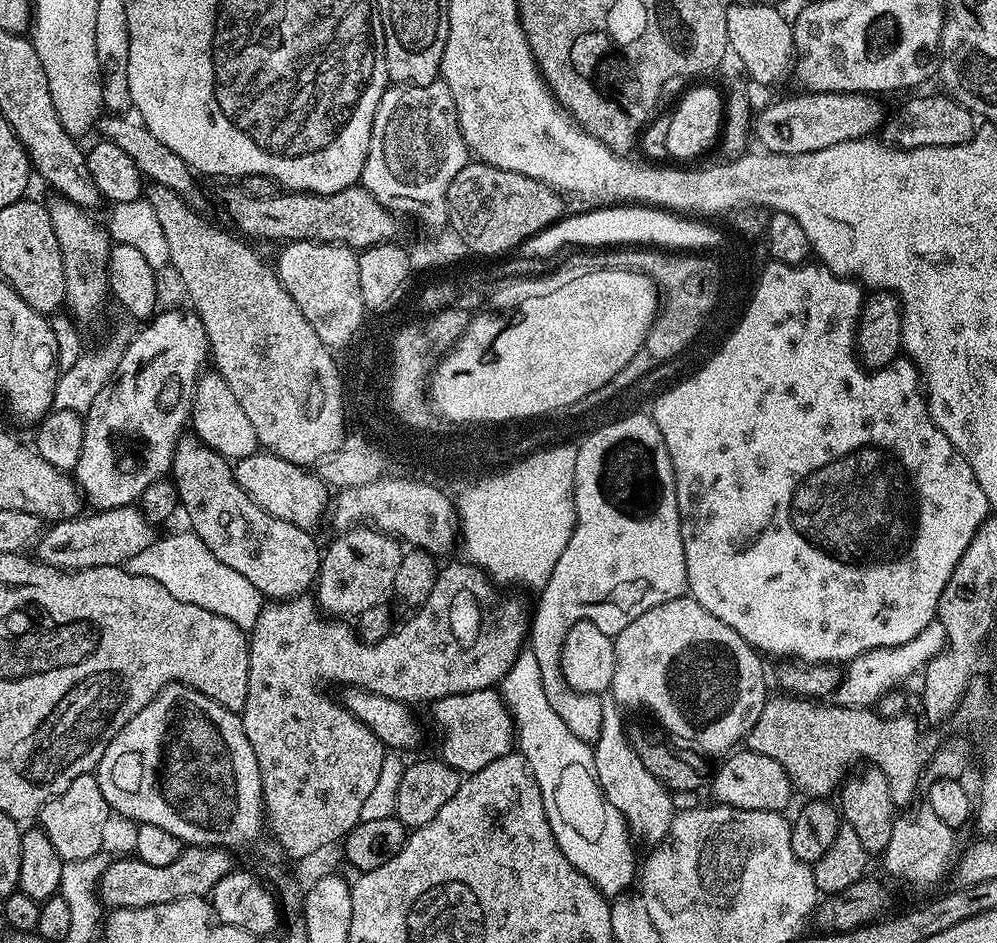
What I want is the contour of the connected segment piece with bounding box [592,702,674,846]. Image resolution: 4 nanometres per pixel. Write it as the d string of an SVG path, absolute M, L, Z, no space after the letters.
M608 702L604 705L602 730L592 748L594 770L609 804L613 804L622 814L624 823L628 826L629 837L636 842L641 840L647 846L655 846L672 831L673 793L664 788L662 782L658 782L658 778L646 770L646 766L642 766L642 758L638 758L628 740L626 723L624 724L619 711L621 709L615 703Z

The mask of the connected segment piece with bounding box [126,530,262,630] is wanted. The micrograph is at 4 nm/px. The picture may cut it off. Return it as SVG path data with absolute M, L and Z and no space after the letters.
M190 530L183 531L176 532L173 536L161 535L150 546L146 546L146 550L138 550L138 554L134 554L134 558L128 560L126 565L128 571L166 586L166 590L170 590L170 594L182 602L202 606L202 610L210 610L222 618L228 618L242 629L252 629L262 607L260 591L250 586L250 582L246 582L246 578L242 578L238 570L230 570L230 566L218 562L218 558L214 558L214 554L206 550L202 538L198 538Z

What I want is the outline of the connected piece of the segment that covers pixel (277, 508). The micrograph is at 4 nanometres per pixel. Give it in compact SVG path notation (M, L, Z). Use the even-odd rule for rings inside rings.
M257 451L254 456L247 456L235 461L234 471L238 486L266 514L282 518L299 528L315 529L320 519L325 519L330 508L330 488L323 480L301 465L291 464L270 452ZM310 472L310 473L308 473Z

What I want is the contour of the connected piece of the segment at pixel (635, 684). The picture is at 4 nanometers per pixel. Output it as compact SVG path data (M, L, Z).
M685 594L646 610L646 614L634 618L630 626L615 633L614 643L616 661L611 699L625 709L649 708L670 735L693 744L708 756L723 757L731 753L739 745L736 743L739 740L741 743L747 737L754 722L758 722L770 699L768 684L764 681L765 661L761 653L749 646L734 630L730 630L726 622L718 622L718 618L714 618L714 614L705 610L691 595Z

